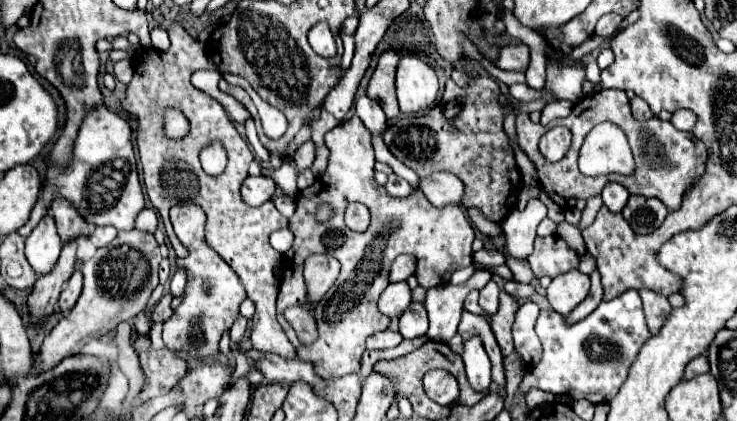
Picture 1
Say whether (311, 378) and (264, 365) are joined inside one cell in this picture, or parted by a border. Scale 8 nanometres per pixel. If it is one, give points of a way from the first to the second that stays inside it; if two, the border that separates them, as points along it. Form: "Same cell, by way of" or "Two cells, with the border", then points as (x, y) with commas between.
Same cell, by way of (296, 368)

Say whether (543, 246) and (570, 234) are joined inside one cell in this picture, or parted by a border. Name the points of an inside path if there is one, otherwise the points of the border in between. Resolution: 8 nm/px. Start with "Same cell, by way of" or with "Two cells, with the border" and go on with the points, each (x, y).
Two cells, with the border (557, 234), (561, 239), (564, 239), (565, 243), (567, 243), (567, 245), (571, 249), (574, 249), (574, 251), (576, 251), (576, 253), (579, 256)

